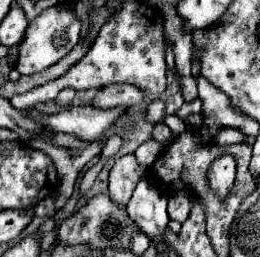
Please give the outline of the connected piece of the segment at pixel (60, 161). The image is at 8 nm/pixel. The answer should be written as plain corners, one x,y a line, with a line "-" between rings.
56,133
50,141
38,141
28,145
48,153
50,159
54,159
54,165
60,177
60,187
58,187
60,195
56,197
56,203
54,203
54,211
58,213
64,207
66,199
72,195
82,167
100,153
100,145
82,143
74,135
64,135
64,133

